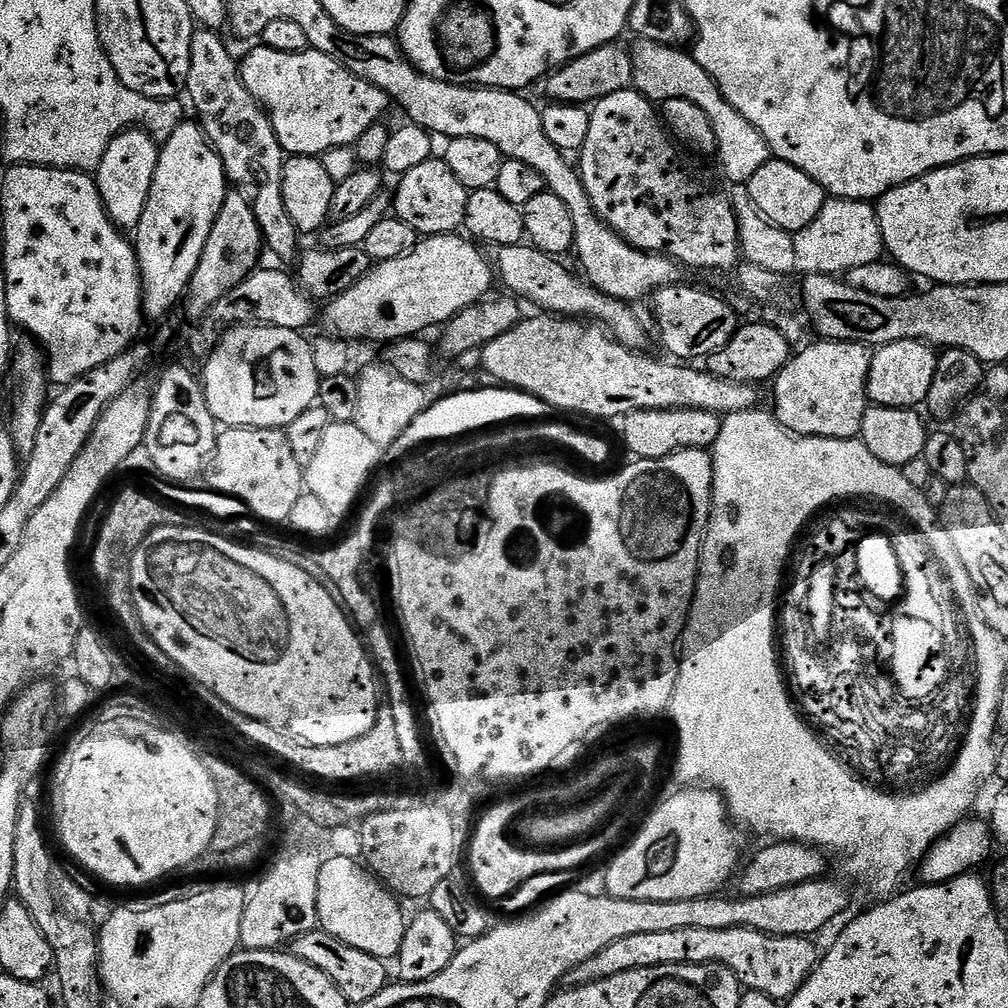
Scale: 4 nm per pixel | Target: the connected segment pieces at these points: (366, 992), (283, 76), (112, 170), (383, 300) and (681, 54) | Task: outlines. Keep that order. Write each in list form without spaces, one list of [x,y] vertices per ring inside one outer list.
[[[323,930],[307,932],[305,936],[299,936],[292,941],[290,951],[292,955],[305,960],[310,966],[322,970],[322,974],[326,974],[326,978],[330,978],[330,982],[338,986],[340,993],[352,1006],[363,1006],[366,1002],[370,1002],[370,998],[377,996],[390,983],[389,965],[383,959],[364,950],[355,949],[354,946],[347,945],[346,942],[332,937],[330,933]]]
[[[257,46],[240,64],[240,77],[257,104],[270,117],[281,148],[289,157],[323,157],[335,148],[355,145],[366,130],[385,118],[388,96],[378,86],[350,74],[321,52],[282,54]]]
[[[130,128],[119,132],[110,142],[102,162],[94,169],[94,179],[102,194],[102,202],[112,223],[121,230],[134,230],[142,222],[142,210],[146,210],[146,198],[150,198],[150,186],[154,170],[158,166],[161,145],[143,128]]]
[[[449,234],[430,236],[421,239],[416,248],[402,258],[388,260],[385,264],[376,264],[350,290],[327,301],[322,312],[322,320],[328,323],[327,330],[336,340],[373,340],[379,346],[387,346],[398,340],[419,337],[427,328],[439,329],[453,320],[458,313],[473,308],[480,300],[489,295],[494,284],[494,268],[489,257],[479,252],[481,249],[467,235]]]
[[[639,39],[636,44],[635,48],[633,46],[631,49],[630,55],[633,69],[632,84],[638,92],[655,104],[681,99],[693,102],[694,106],[701,108],[706,113],[706,118],[710,118],[710,126],[714,126],[715,155],[720,156],[721,166],[728,172],[740,172],[741,181],[747,182],[757,170],[766,166],[770,153],[768,143],[762,138],[762,134],[758,134],[758,130],[754,126],[750,126],[750,122],[746,122],[746,118],[742,118],[742,114],[738,114],[738,110],[734,110],[734,106],[730,106],[730,102],[726,102],[726,98],[718,90],[718,86],[710,78],[710,74],[706,74],[706,70],[702,70],[702,66],[699,66],[687,51],[671,45],[654,44],[652,40]]]

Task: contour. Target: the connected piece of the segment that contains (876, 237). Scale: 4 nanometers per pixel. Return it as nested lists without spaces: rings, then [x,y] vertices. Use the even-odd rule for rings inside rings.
[[[828,198],[821,203],[818,218],[792,237],[796,272],[805,277],[847,274],[858,266],[885,255],[884,239],[875,207],[867,200]]]

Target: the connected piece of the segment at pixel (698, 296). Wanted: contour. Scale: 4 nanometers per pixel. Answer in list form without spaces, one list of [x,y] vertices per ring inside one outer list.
[[[673,286],[656,293],[656,332],[660,335],[661,346],[670,355],[677,356],[672,358],[680,362],[700,362],[730,342],[738,327],[738,319],[735,310],[714,293],[684,287]]]

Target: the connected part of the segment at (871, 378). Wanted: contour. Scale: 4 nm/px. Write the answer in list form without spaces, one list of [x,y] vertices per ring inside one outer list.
[[[903,340],[879,345],[872,352],[868,375],[868,398],[877,408],[910,408],[923,405],[934,380],[938,352],[922,340]]]

